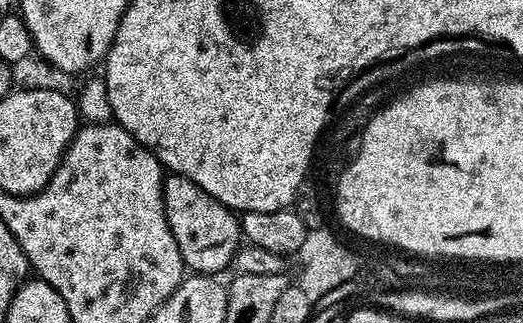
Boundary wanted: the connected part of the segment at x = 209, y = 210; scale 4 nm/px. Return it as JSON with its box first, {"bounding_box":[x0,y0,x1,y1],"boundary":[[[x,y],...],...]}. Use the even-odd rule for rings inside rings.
{"bounding_box":[161,173,243,276],"boundary":[[[166,173],[161,184],[161,195],[169,231],[171,236],[175,236],[175,244],[179,244],[186,267],[201,276],[217,276],[220,270],[228,266],[230,269],[243,242],[238,215],[182,174]]]}

